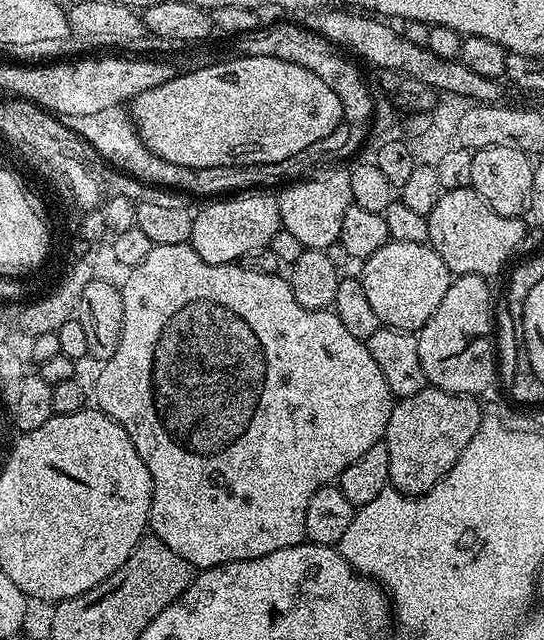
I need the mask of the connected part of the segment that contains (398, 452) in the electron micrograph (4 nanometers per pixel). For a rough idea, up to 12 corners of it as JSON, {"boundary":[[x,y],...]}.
{"boundary":[[476,396],[400,398],[383,438],[389,485],[425,493],[479,431]]}

